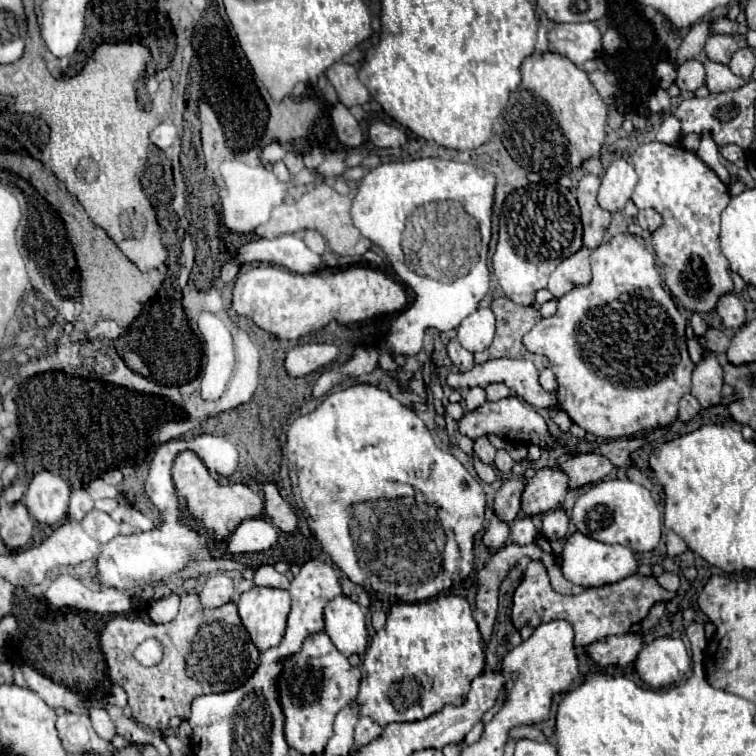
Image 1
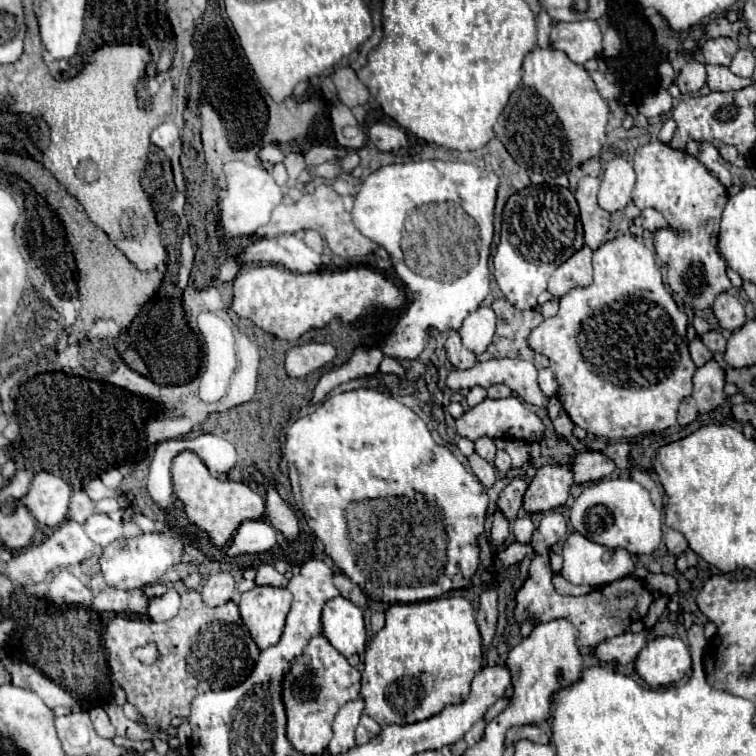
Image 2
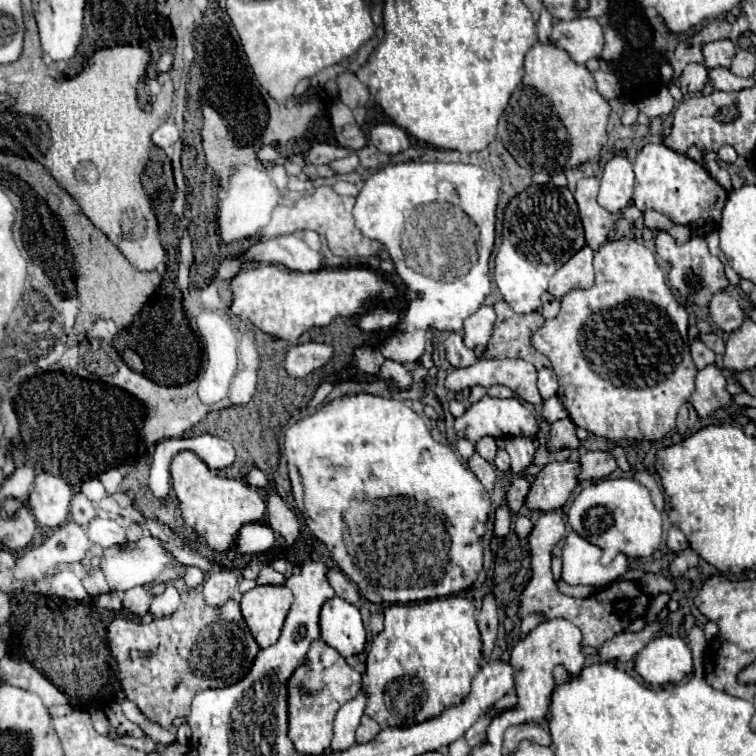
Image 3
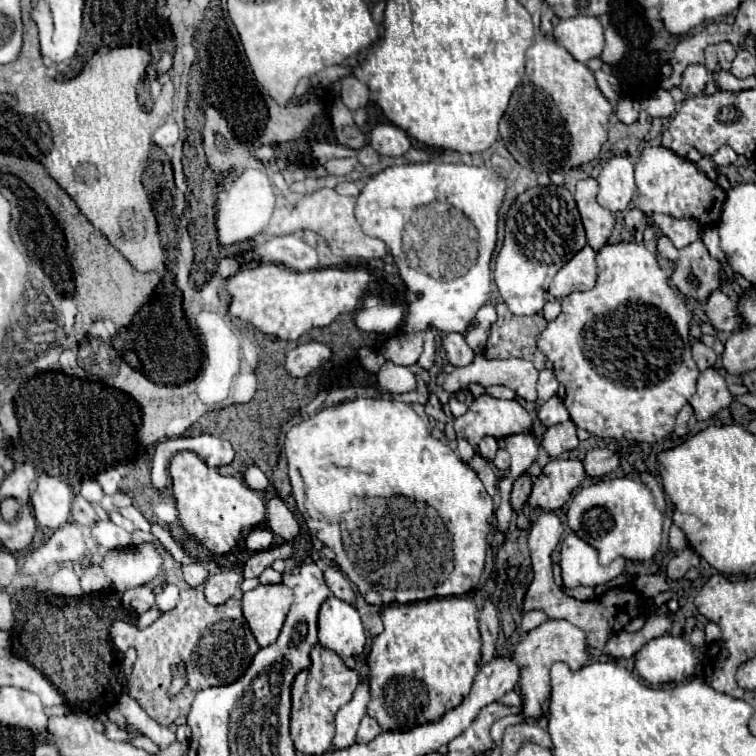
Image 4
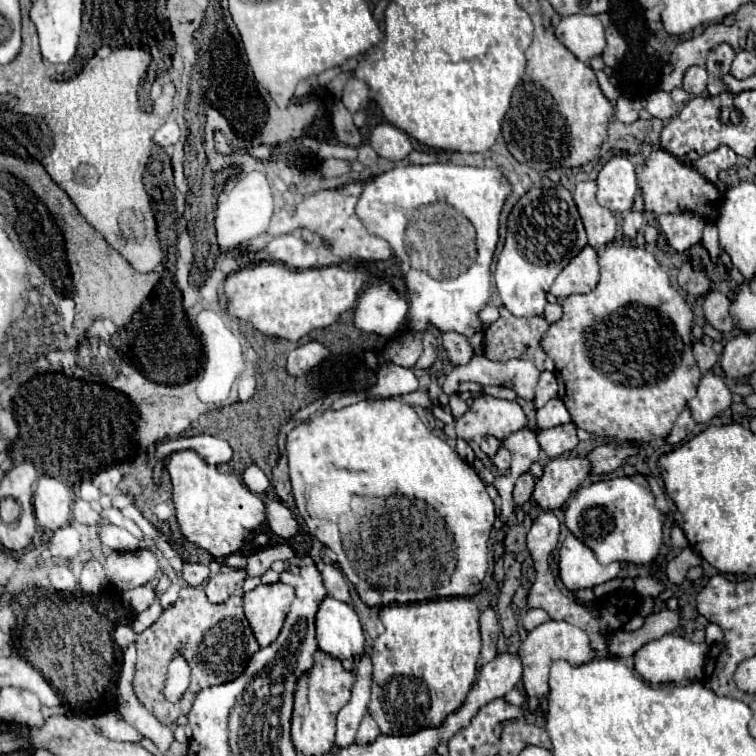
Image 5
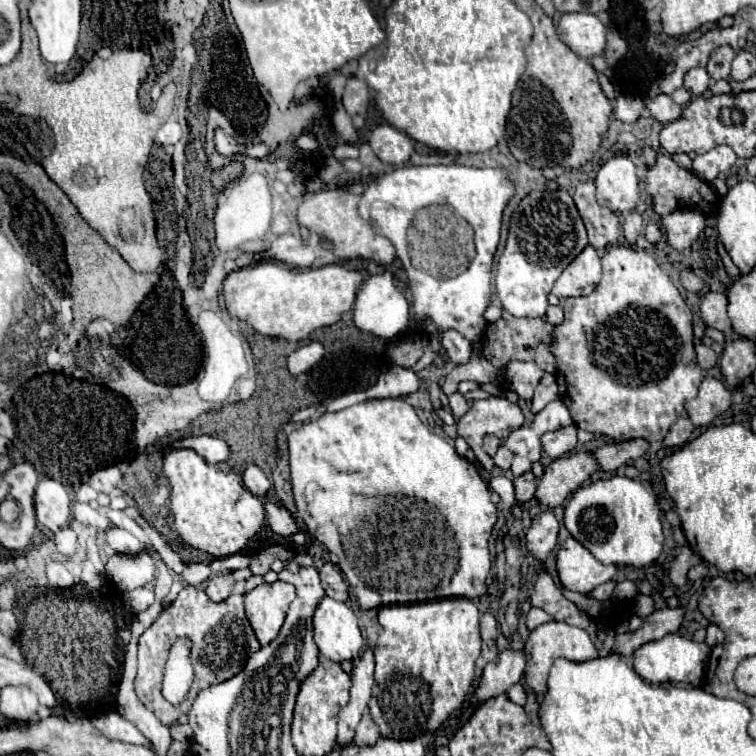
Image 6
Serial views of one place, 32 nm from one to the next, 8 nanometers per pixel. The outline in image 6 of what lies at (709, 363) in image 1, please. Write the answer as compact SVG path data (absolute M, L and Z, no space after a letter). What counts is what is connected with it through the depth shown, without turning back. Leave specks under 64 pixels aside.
M704 378L700 384L700 392L694 400L684 404L694 426L710 426L722 412L726 412L732 404L730 390L714 378Z

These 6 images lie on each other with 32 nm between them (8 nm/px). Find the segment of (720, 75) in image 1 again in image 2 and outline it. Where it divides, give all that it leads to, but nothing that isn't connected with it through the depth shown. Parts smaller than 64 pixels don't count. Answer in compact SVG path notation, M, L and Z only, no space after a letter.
M706 66L706 72L708 72L710 90L728 92L728 90L742 90L742 88L754 84L752 78L740 78L740 76L732 74L726 66Z

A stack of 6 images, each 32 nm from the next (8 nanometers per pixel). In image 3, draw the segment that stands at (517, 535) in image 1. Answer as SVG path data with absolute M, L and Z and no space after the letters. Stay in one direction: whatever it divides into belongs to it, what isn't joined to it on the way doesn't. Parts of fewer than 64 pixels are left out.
M518 514L516 522L514 522L514 530L516 530L516 534L520 538L526 538L530 534L530 530L532 530L532 522L524 514Z

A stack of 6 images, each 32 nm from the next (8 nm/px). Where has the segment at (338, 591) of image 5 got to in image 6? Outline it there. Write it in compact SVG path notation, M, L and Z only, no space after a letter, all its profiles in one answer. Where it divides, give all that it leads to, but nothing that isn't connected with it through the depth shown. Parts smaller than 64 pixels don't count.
M330 562L324 564L320 568L320 580L322 580L322 588L324 588L326 596L330 596L334 600L342 600L342 602L348 600L348 586L346 586L338 566L334 566Z

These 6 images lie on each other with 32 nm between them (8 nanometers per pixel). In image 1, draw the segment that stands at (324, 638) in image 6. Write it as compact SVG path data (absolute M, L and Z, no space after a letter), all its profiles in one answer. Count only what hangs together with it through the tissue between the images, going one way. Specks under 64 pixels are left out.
M336 596L324 608L324 632L344 654L362 656L368 646L366 610L346 596Z

